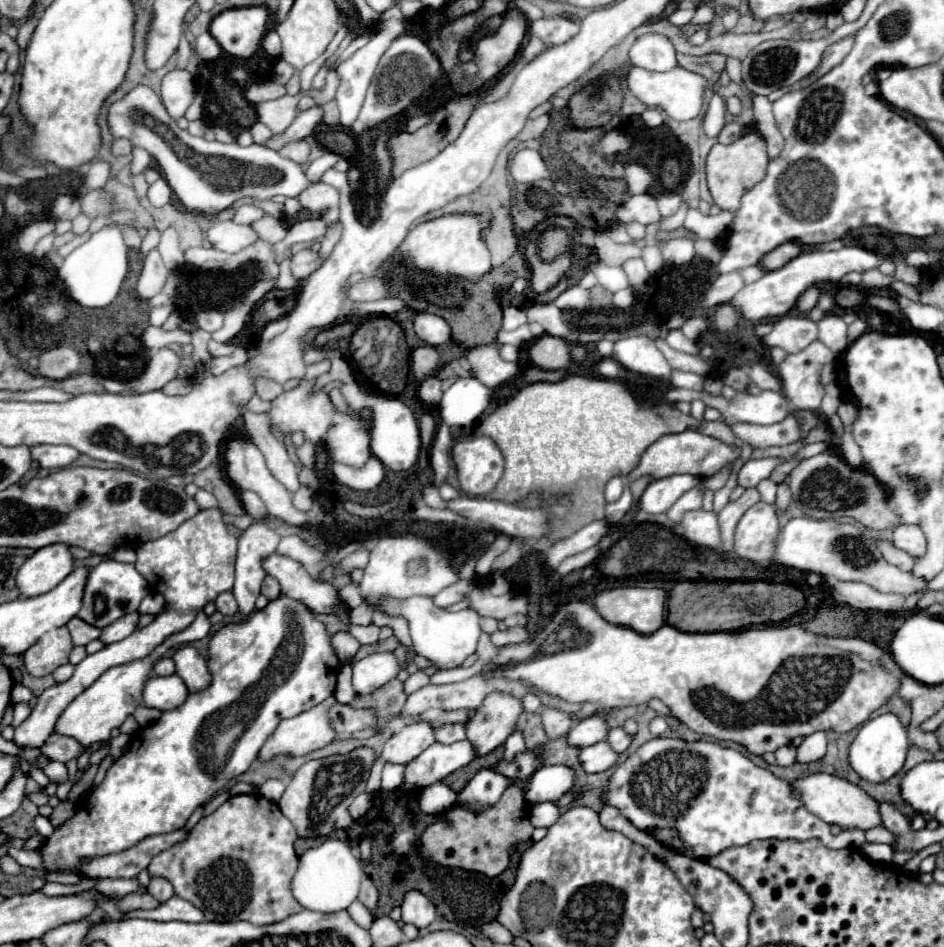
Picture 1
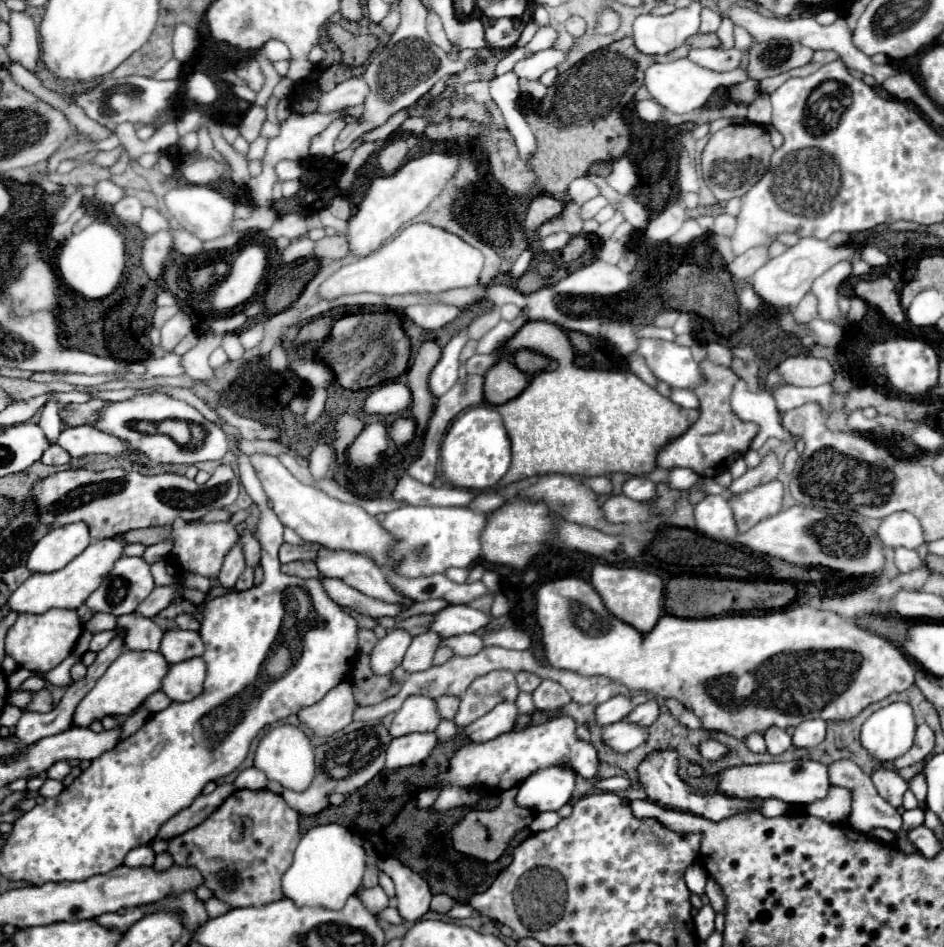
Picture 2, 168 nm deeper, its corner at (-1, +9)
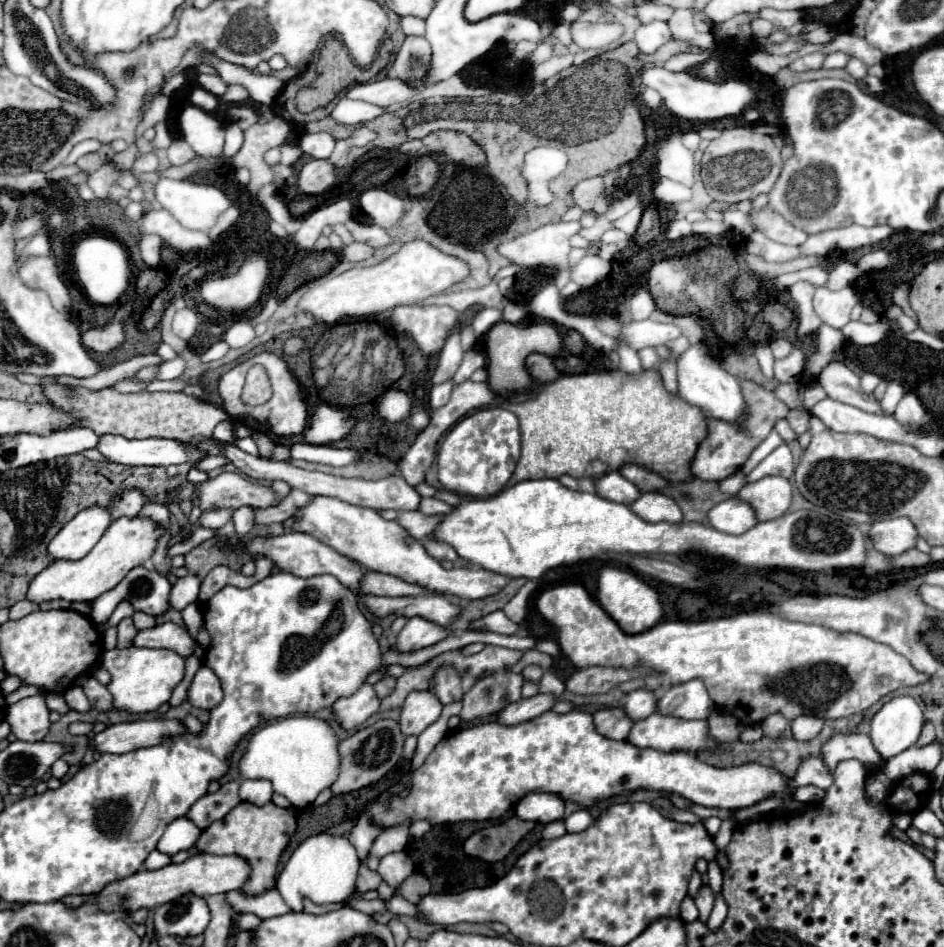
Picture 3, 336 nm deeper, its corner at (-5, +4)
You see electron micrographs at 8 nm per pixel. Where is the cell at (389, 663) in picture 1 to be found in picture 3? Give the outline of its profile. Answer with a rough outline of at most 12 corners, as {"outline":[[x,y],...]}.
{"outline":[[410,617],[398,651],[430,647],[450,635],[424,617]]}

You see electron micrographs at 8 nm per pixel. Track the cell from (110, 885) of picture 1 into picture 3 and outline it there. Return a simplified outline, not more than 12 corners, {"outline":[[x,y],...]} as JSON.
{"outline":[[278,889],[258,897],[226,893],[234,911],[262,919],[292,913]]}

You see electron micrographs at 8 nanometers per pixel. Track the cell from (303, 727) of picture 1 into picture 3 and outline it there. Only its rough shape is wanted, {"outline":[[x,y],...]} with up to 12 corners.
{"outline":[[364,683],[332,705],[344,729],[378,713],[380,697]]}

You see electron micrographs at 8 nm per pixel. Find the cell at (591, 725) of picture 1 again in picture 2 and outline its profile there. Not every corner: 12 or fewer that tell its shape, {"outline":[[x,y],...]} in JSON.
{"outline":[[614,696],[596,706],[594,722],[608,726],[632,710],[630,698]]}

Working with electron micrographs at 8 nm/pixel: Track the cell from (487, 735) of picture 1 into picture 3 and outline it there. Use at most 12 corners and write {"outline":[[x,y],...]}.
{"outline":[[504,669],[464,693],[470,723],[522,697],[524,677]]}

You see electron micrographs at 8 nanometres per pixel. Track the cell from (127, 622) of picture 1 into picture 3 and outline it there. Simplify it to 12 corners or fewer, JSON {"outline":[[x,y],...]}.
{"outline":[[192,573],[178,579],[170,605],[182,611],[198,599],[202,579]]}

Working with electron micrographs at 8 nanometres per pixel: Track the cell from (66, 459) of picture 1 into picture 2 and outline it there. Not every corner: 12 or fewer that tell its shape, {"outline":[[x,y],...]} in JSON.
{"outline":[[94,426],[64,428],[56,442],[72,458],[132,452]]}

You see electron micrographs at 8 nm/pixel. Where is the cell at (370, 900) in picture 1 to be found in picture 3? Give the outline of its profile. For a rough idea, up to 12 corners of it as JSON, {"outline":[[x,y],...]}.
{"outline":[[362,863],[356,877],[354,893],[378,889],[382,883],[376,871]]}

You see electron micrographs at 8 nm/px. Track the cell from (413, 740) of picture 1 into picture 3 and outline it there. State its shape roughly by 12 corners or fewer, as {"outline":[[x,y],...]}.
{"outline":[[412,691],[400,729],[420,735],[442,713],[432,691]]}

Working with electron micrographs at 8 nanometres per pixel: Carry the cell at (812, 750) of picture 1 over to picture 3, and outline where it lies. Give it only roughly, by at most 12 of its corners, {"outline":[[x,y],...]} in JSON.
{"outline":[[800,715],[790,721],[796,739],[810,741],[822,729],[820,717]]}

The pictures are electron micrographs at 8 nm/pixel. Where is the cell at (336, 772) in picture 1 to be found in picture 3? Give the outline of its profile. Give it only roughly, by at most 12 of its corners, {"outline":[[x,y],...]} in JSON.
{"outline":[[380,719],[340,743],[334,795],[382,779],[402,757],[404,735]]}

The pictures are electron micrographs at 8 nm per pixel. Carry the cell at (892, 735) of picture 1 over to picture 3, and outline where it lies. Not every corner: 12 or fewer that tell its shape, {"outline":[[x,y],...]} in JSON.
{"outline":[[914,697],[886,701],[870,739],[882,759],[918,741],[924,715]]}

